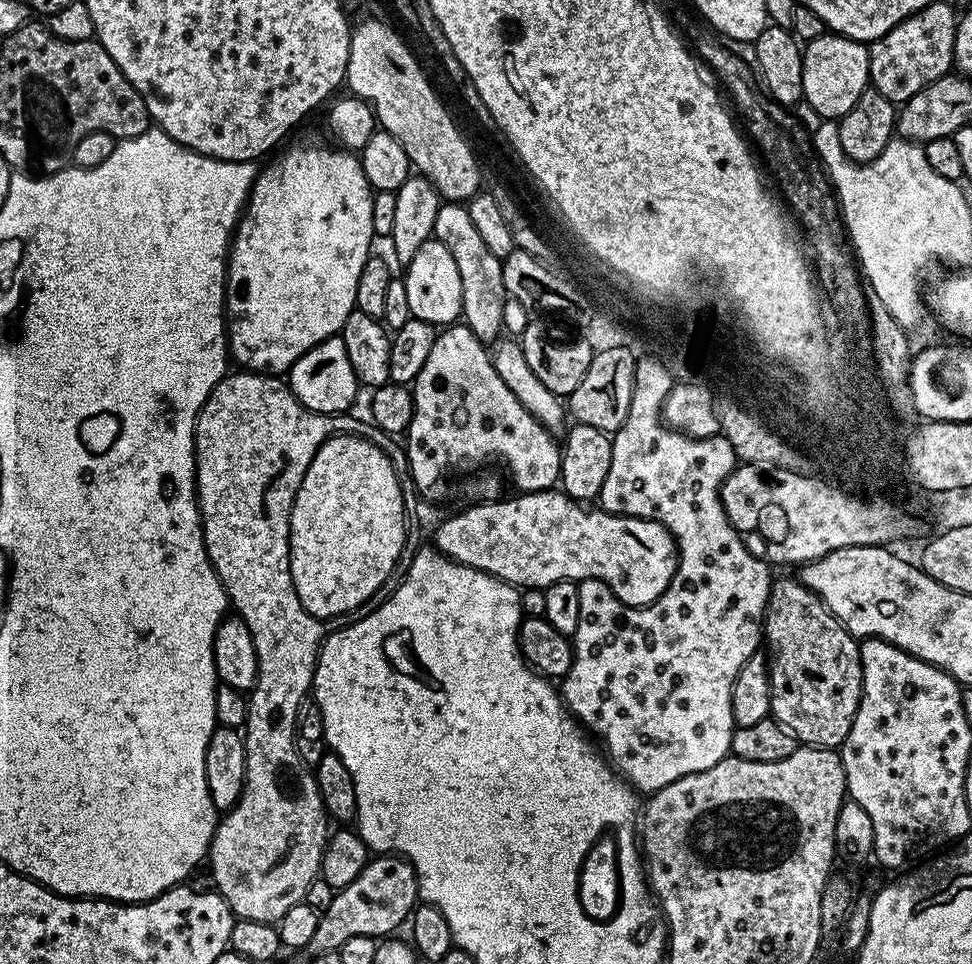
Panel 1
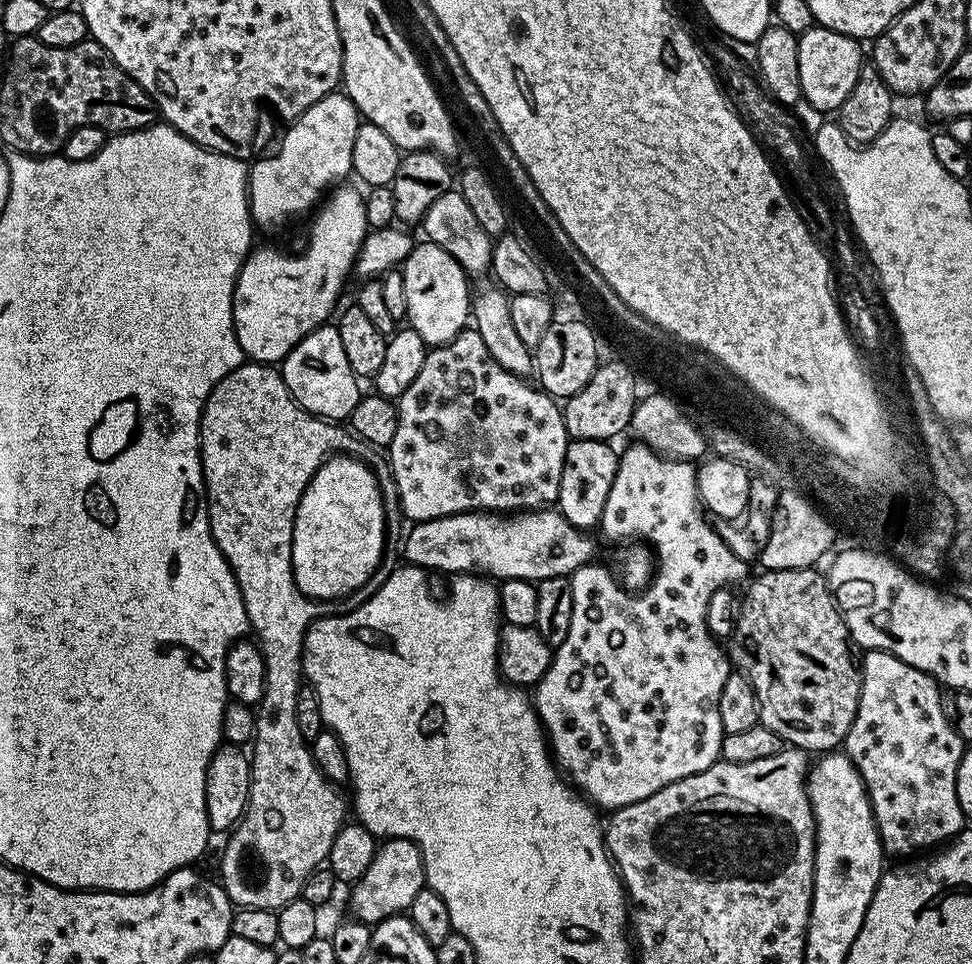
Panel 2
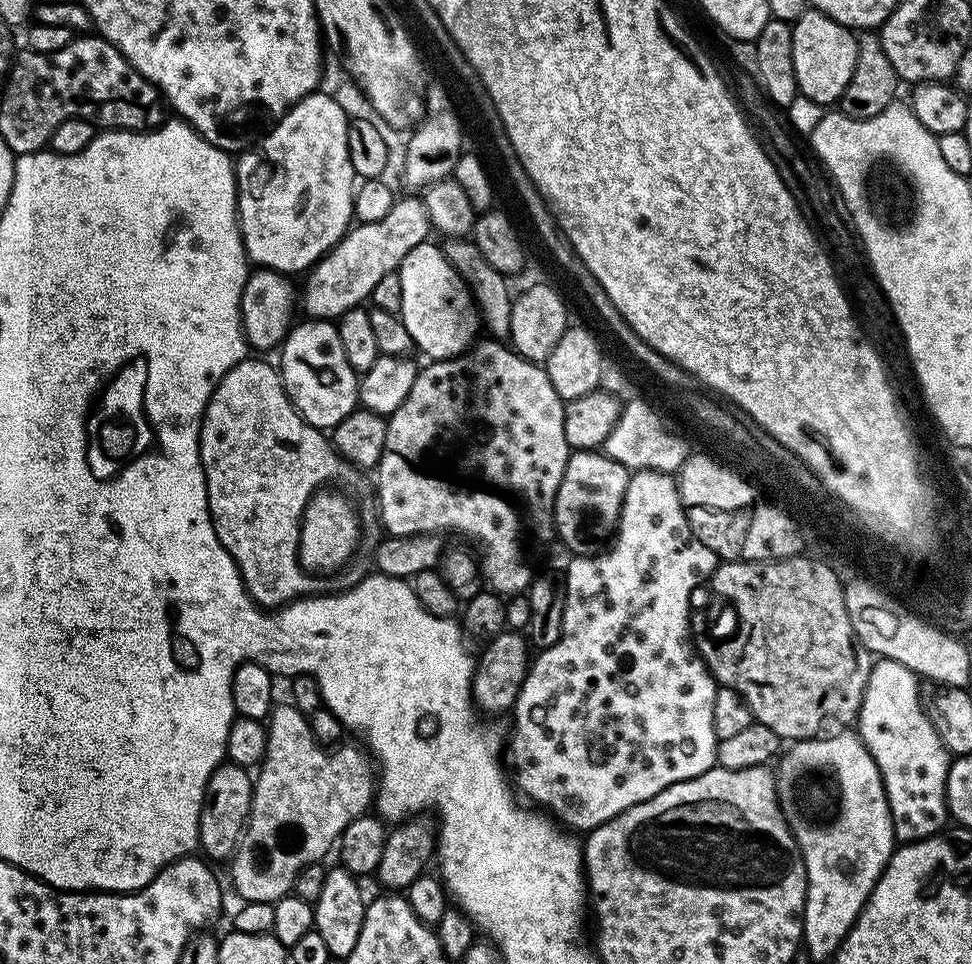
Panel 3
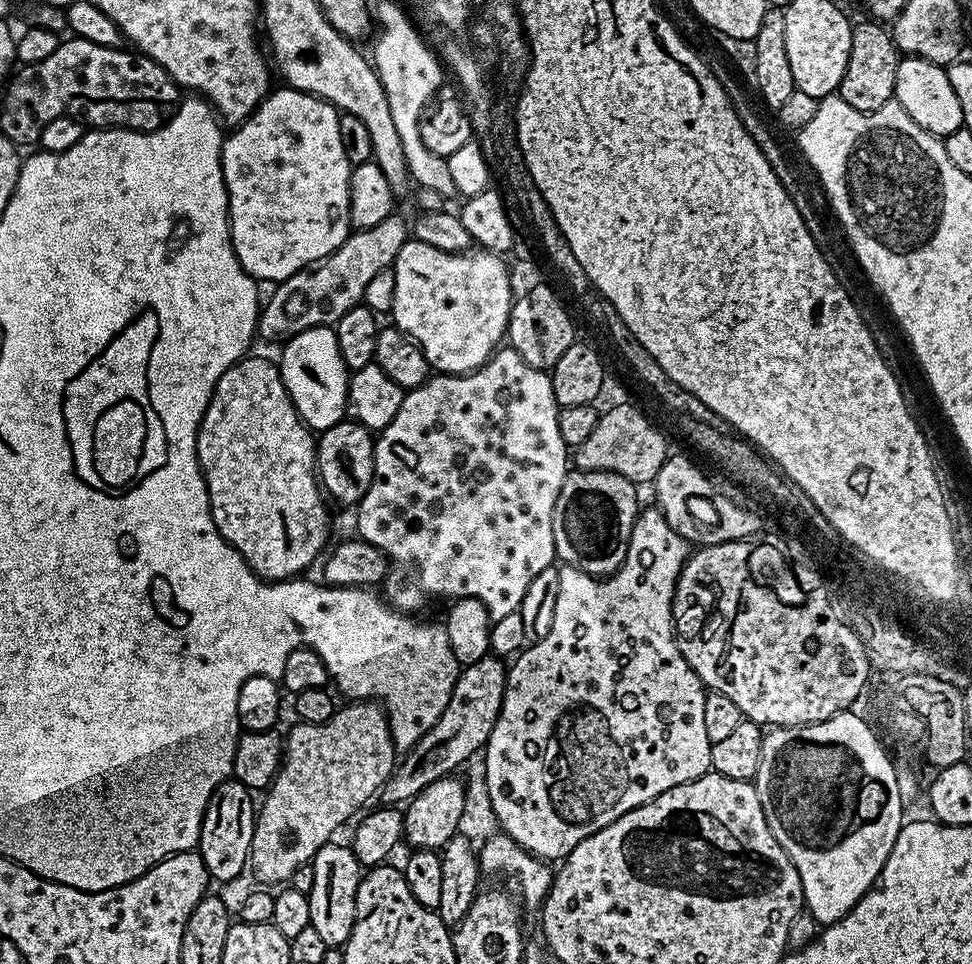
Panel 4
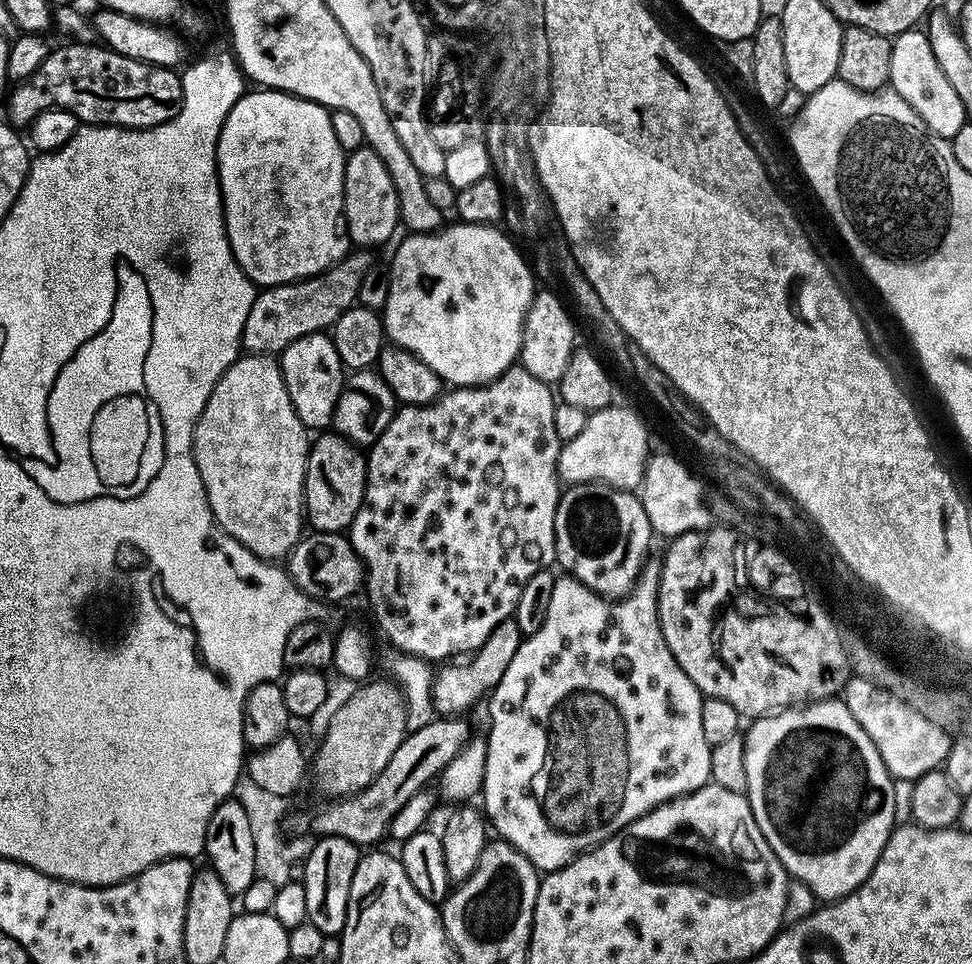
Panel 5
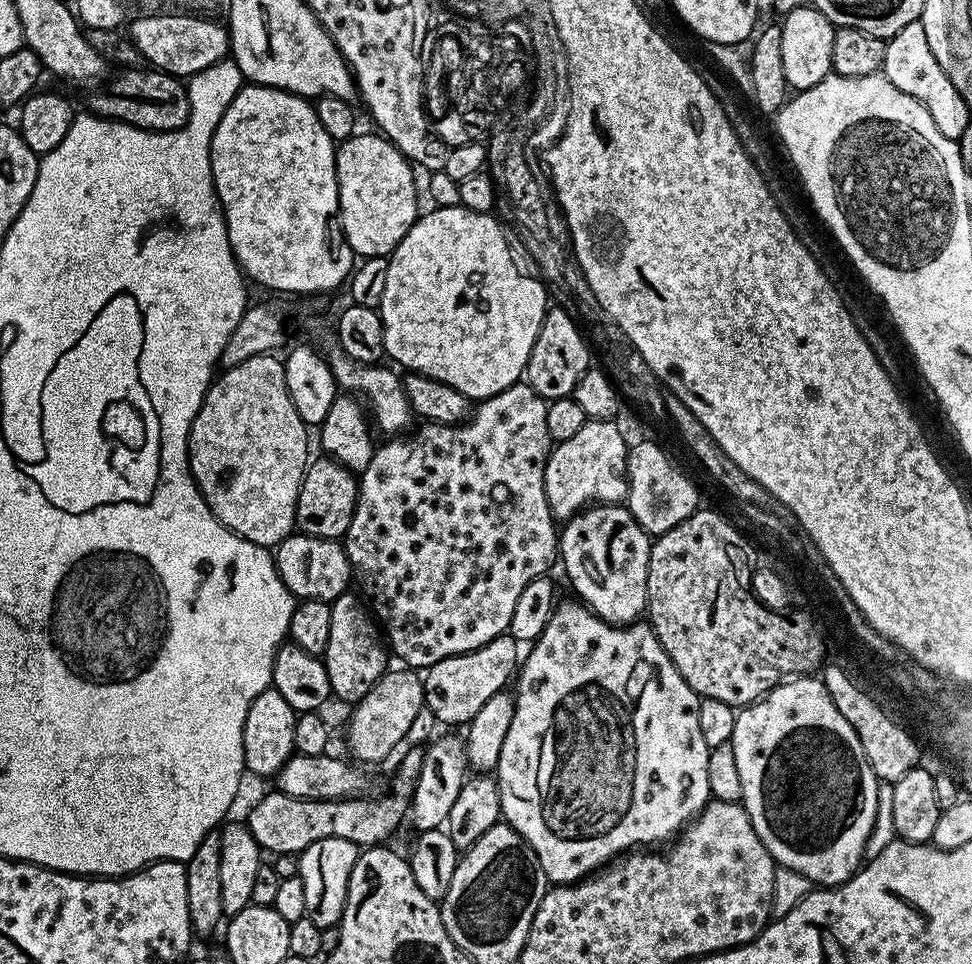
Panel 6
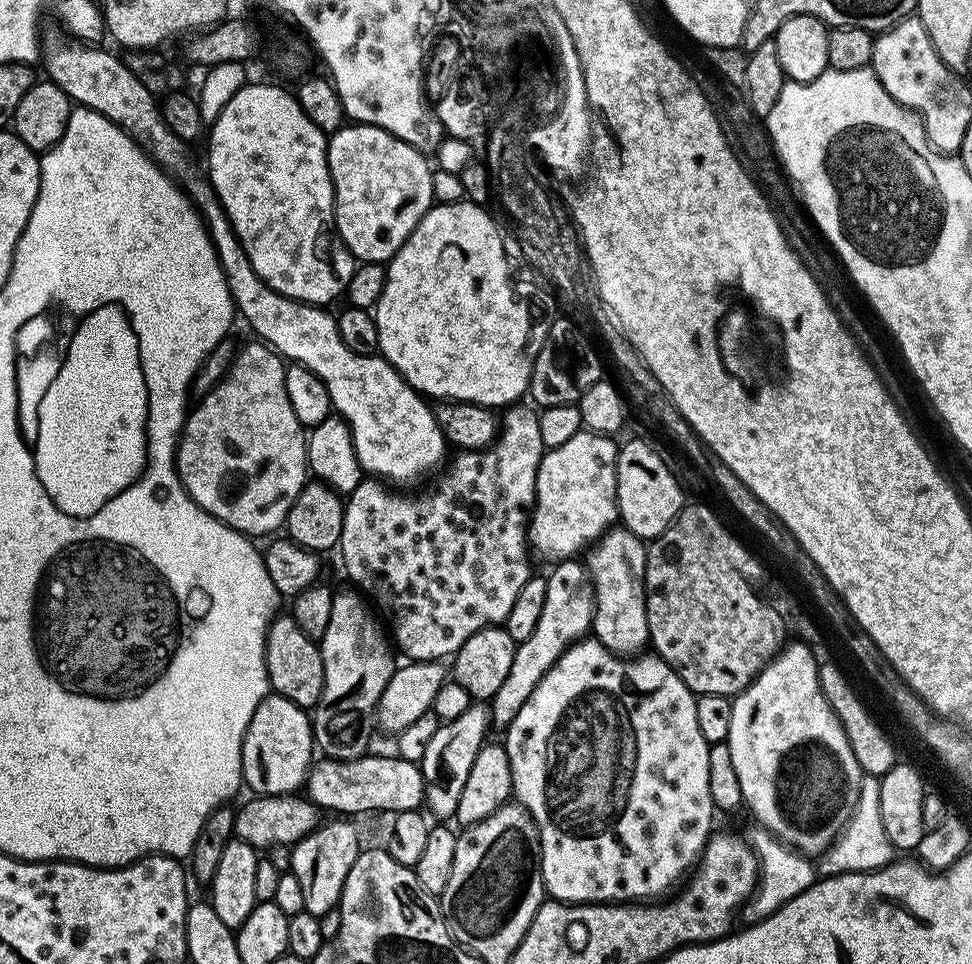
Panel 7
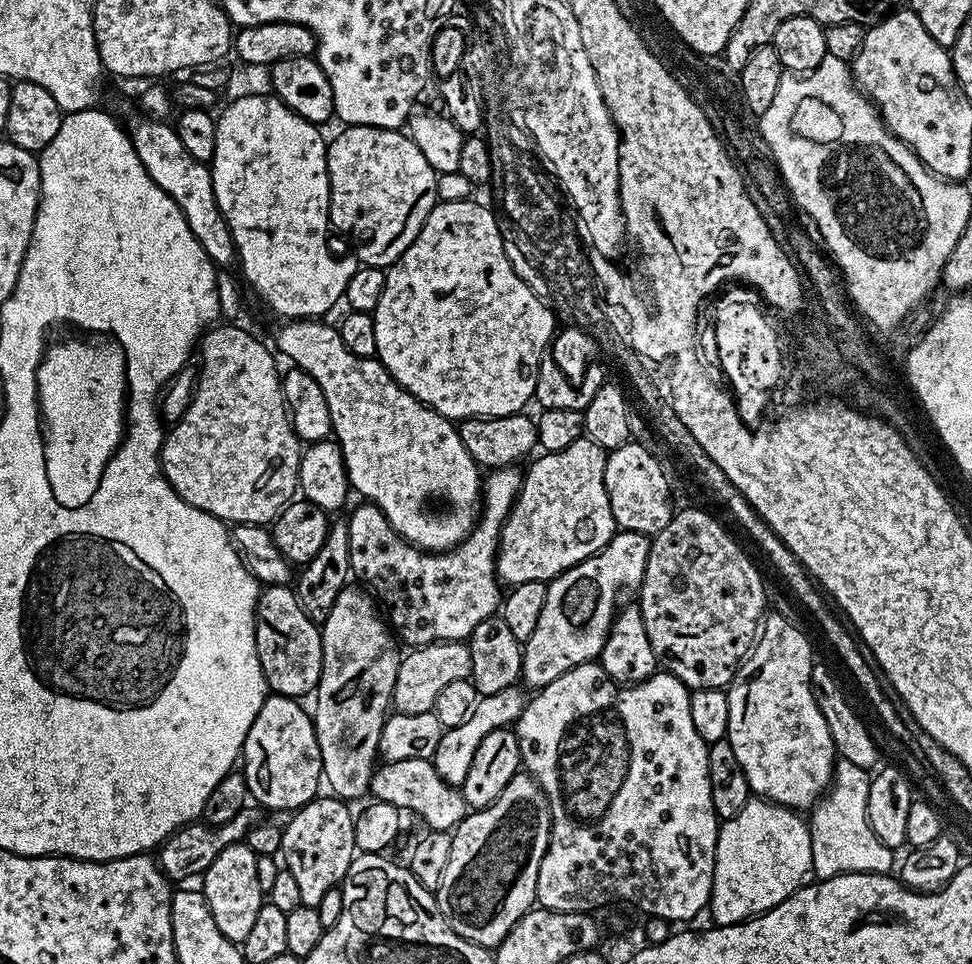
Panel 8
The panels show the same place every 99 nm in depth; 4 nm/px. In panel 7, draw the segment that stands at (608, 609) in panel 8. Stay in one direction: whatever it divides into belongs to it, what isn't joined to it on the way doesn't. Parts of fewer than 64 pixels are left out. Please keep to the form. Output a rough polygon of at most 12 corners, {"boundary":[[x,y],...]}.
{"boundary":[[576,558],[547,573],[534,634],[517,643],[490,701],[493,729],[526,706],[570,645],[591,633],[592,575]]}

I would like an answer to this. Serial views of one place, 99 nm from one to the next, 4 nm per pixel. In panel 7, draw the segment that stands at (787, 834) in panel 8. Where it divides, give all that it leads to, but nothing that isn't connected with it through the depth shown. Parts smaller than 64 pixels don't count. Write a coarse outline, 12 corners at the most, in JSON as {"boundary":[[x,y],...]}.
{"boundary":[[756,826],[746,839],[760,863],[738,913],[756,924],[818,879],[803,852]]}

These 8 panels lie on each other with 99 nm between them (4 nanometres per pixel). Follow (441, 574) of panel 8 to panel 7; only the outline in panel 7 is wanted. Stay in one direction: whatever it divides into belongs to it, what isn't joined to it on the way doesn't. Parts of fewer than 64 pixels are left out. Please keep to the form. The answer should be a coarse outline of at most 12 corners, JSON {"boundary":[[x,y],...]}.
{"boundary":[[531,407],[425,496],[366,478],[338,553],[409,661],[534,575]]}

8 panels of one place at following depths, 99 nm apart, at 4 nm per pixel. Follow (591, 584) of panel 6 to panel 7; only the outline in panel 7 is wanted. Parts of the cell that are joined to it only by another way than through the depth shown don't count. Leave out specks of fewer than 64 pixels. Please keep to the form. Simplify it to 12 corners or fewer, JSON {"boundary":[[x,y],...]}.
{"boundary":[[613,526],[587,549],[591,635],[615,656],[649,647],[645,541]]}

